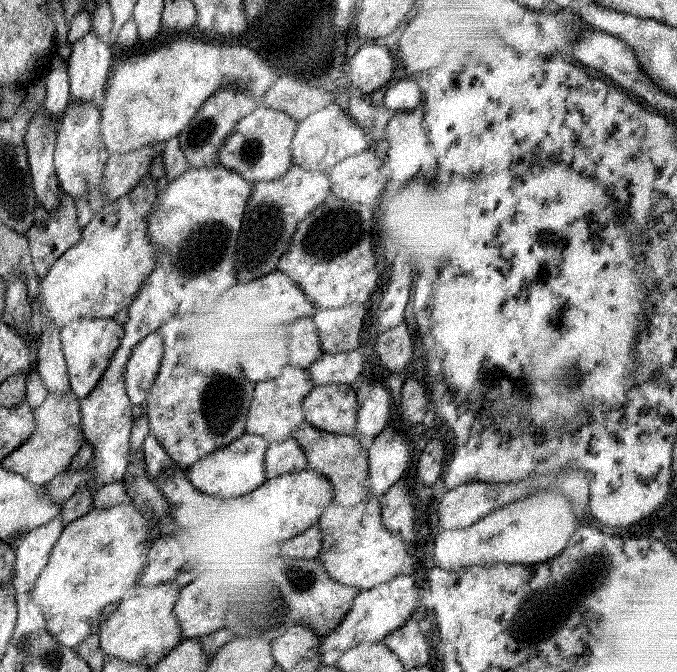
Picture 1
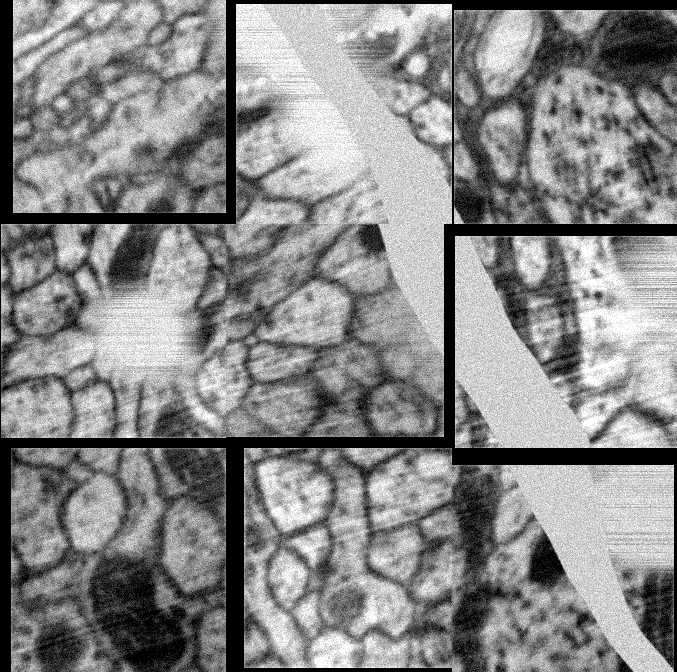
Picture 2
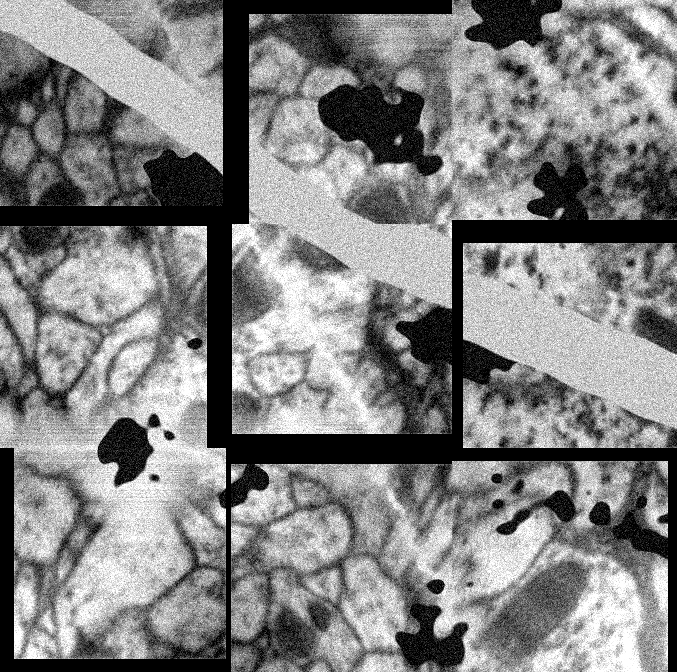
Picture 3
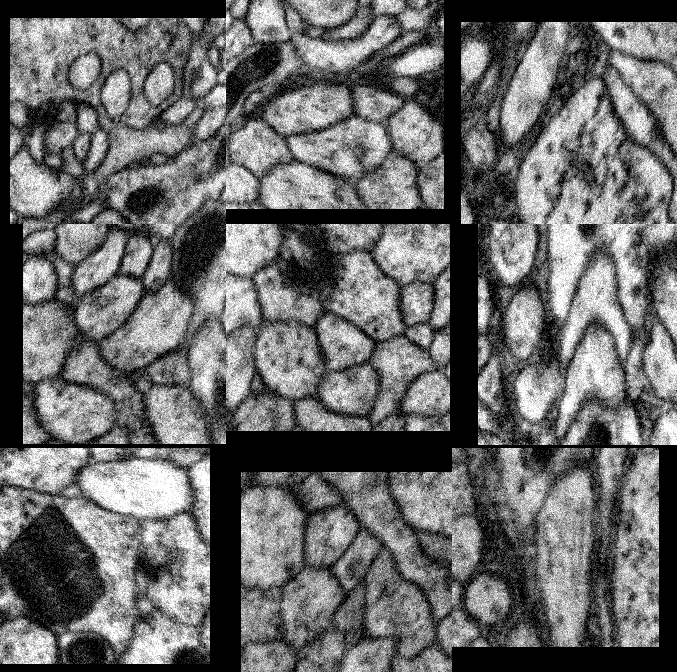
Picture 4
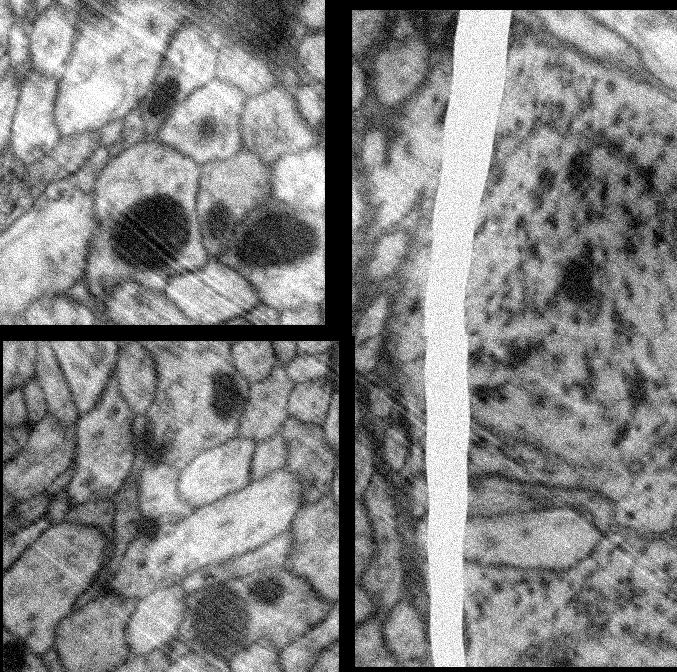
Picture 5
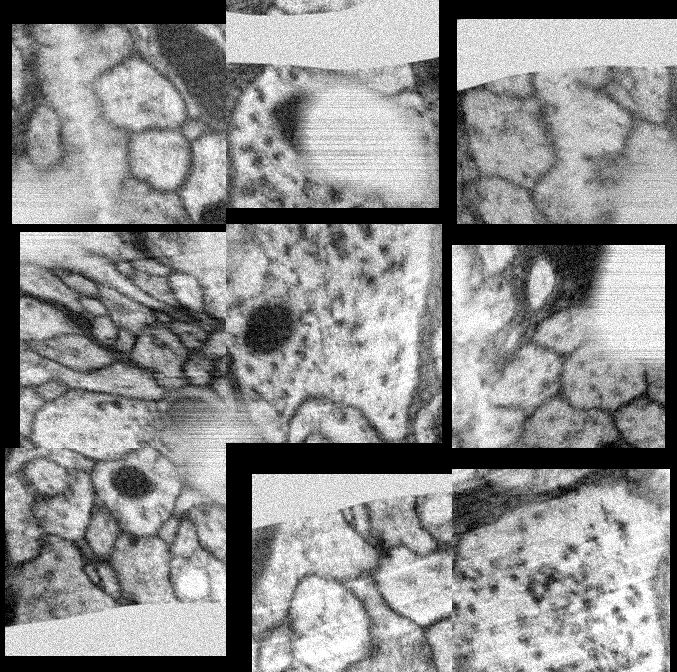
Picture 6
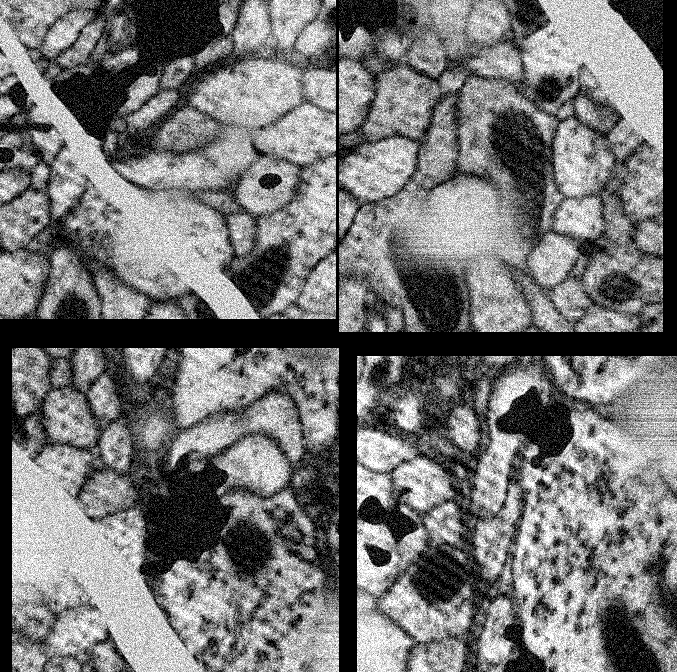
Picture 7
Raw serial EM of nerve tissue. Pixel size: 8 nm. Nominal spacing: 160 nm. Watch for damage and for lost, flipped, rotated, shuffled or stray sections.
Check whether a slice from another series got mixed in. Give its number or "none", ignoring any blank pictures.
none

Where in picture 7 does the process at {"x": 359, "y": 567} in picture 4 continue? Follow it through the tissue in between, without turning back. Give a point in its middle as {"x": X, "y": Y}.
{"x": 582, "y": 221}

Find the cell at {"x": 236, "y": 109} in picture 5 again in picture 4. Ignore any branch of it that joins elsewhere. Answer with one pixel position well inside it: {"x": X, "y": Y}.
{"x": 344, "y": 154}

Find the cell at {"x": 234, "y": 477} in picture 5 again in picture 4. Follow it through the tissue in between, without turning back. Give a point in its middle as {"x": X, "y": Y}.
{"x": 330, "y": 534}

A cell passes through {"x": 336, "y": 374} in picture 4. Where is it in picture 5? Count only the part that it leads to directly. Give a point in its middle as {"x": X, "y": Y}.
{"x": 268, "y": 409}

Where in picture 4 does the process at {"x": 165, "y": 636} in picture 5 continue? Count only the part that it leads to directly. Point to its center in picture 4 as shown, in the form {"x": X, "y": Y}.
{"x": 309, "y": 605}

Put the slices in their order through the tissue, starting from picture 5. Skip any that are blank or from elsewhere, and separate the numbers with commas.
5, 1, 3, 6, 7, 2, 4

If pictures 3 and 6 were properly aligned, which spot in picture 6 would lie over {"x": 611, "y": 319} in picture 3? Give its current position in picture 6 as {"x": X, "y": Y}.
{"x": 301, "y": 335}

